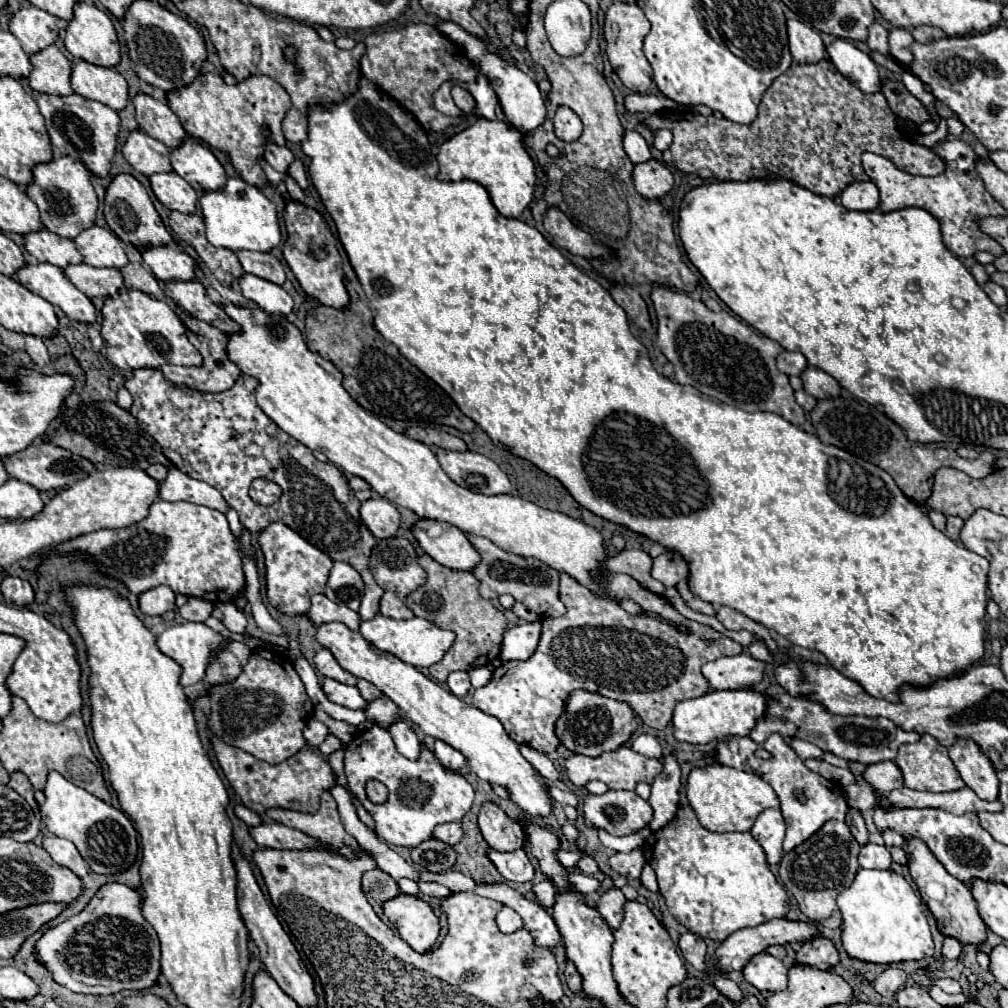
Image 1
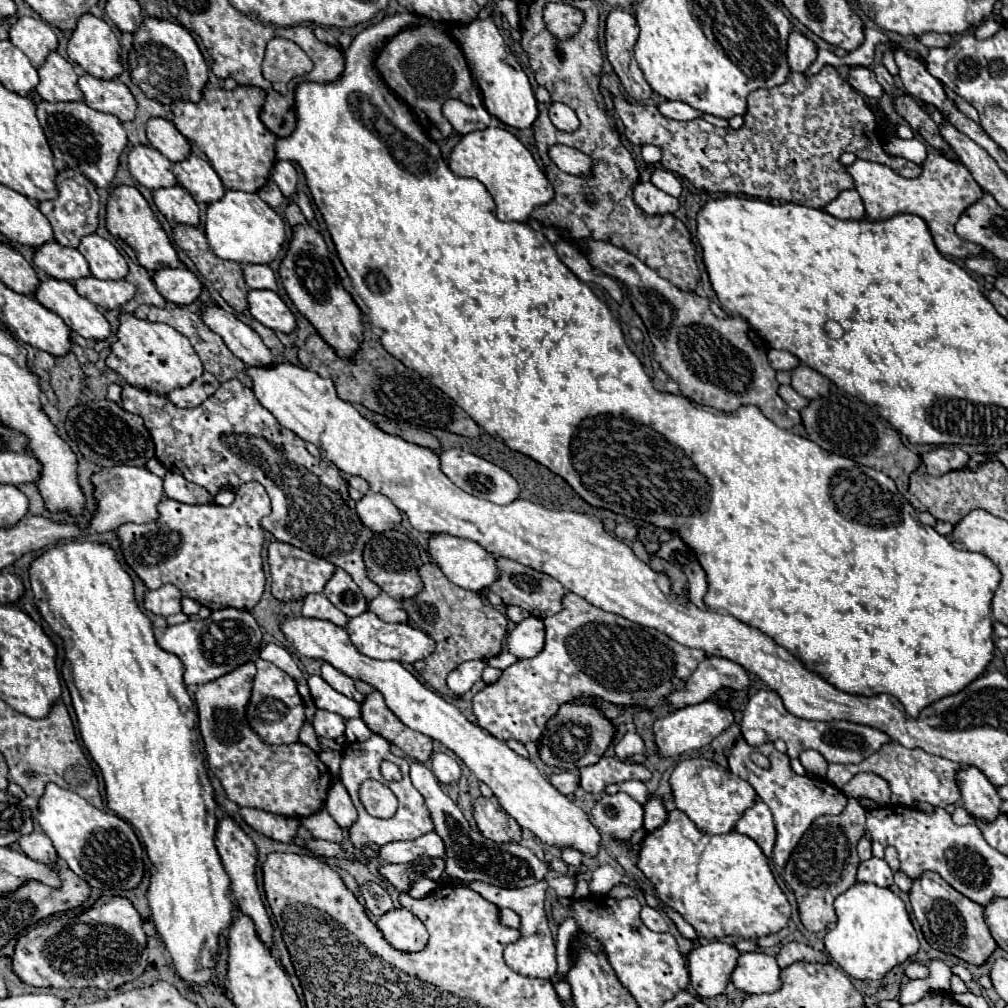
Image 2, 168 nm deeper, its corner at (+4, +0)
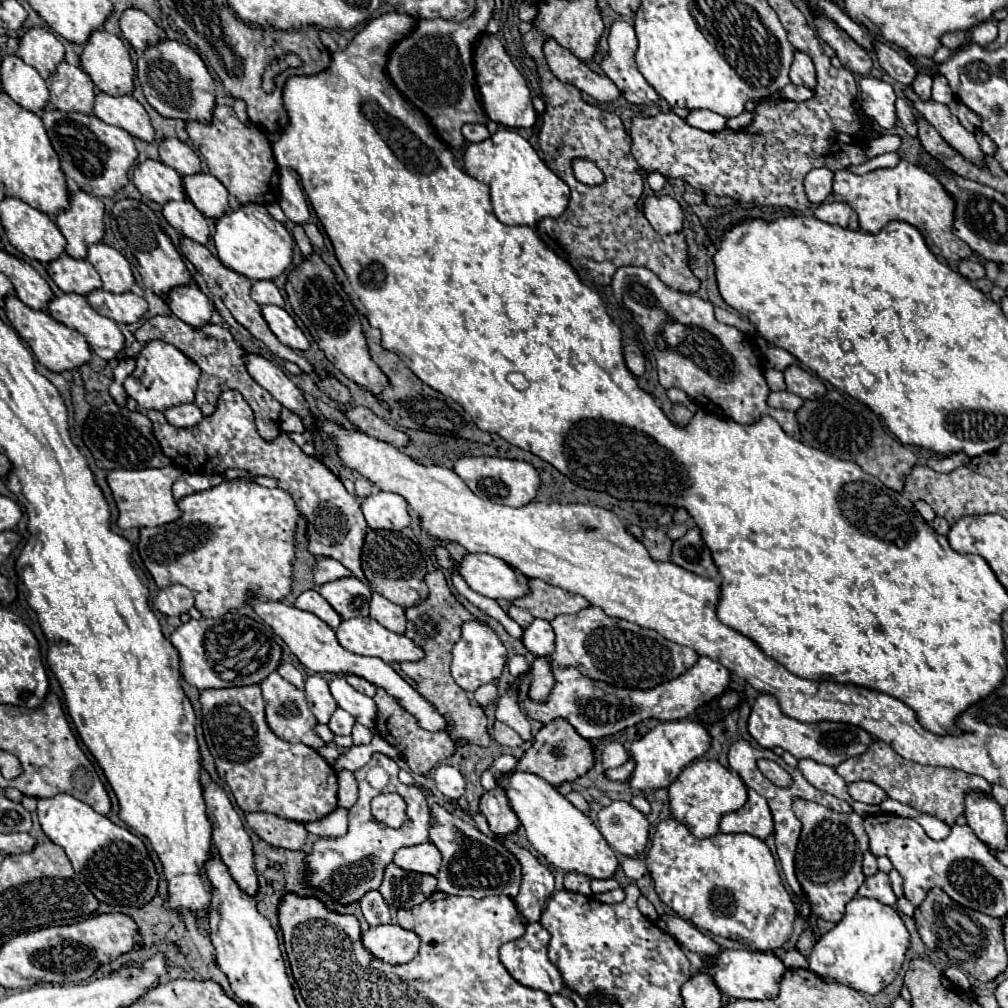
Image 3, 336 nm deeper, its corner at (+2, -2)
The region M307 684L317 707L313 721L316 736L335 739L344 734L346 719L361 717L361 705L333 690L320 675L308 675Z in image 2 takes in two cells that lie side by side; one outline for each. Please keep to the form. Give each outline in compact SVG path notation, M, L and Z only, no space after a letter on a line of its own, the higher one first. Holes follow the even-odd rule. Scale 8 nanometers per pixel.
M308 675L307 684L317 709L336 712L345 719L361 717L361 705L333 690L320 675Z
M317 709L313 721L316 736L322 739L335 739L344 734L346 719L336 712Z

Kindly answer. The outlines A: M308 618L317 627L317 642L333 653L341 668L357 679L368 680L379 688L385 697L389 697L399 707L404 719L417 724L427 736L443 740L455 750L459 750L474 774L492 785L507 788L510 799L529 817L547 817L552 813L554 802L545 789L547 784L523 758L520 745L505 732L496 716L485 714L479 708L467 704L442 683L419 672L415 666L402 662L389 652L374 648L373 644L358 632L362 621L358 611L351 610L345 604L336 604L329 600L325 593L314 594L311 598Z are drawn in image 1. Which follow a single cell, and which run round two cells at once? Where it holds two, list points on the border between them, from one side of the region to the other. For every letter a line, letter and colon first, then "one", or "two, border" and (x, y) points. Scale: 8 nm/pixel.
A: two, border (317, 627), (322, 623), (340, 621), (350, 629), (357, 631)

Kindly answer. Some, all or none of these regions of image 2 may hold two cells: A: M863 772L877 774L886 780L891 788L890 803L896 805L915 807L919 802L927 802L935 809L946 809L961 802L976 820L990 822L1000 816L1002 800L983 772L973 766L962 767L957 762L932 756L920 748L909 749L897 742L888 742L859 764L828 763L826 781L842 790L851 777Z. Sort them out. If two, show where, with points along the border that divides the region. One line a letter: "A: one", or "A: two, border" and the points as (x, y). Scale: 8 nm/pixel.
A: two, border (962, 767), (955, 775), (961, 801)

